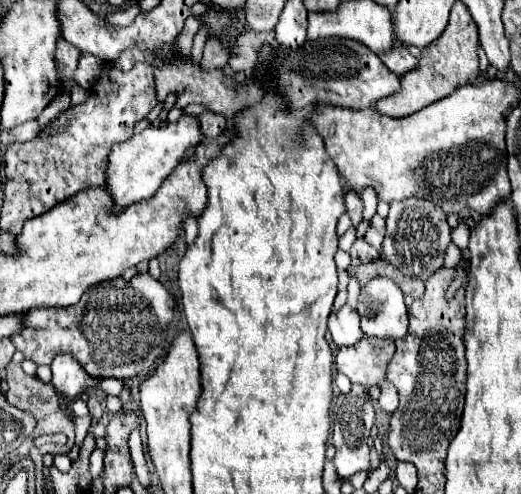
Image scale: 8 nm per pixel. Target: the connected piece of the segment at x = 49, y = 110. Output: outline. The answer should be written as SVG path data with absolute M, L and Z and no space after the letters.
M60 92L60 96L54 98L54 100L46 106L46 110L38 116L38 124L40 124L40 128L48 126L48 122L52 122L60 112L64 112L64 110L68 110L68 108L70 108L70 98L68 98L66 92Z

